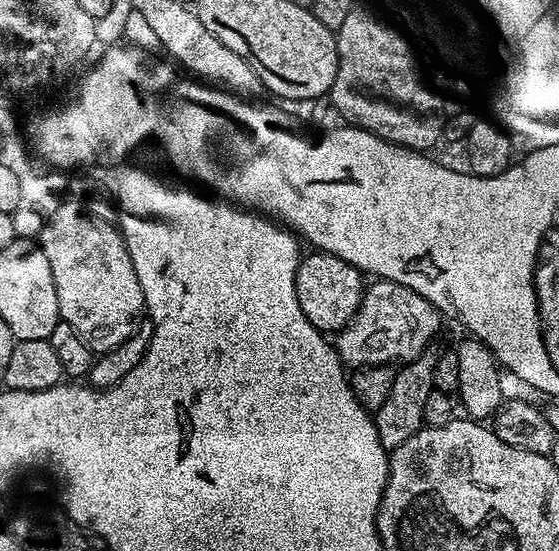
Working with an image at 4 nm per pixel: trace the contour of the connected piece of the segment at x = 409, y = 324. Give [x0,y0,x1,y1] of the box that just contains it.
[333,279,439,369]

